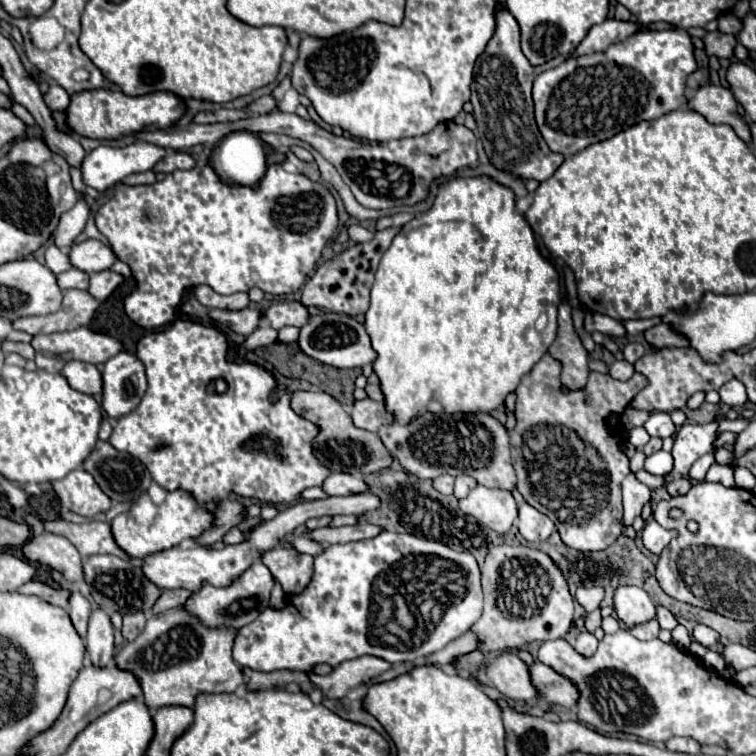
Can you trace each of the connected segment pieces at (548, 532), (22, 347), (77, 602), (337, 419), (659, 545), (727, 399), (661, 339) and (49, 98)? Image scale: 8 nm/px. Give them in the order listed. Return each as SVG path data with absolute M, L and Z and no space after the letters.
M517 491L513 493L513 497L515 497L517 507L519 507L519 521L517 521L519 533L521 533L527 541L531 541L531 543L549 539L549 537L553 535L553 531L555 531L553 521L551 521L547 515L539 513L537 509L533 509Z
M3 341L1 347L3 347L5 353L17 353L17 355L21 355L25 359L33 359L35 357L35 351L33 351L33 347L29 343L9 343L9 341Z
M71 591L71 597L69 597L69 617L71 617L73 627L77 629L77 633L81 637L85 637L89 615L91 615L89 601L79 591Z
M293 391L291 395L291 409L317 423L319 427L319 435L313 439L313 449L315 455L319 457L319 461L329 467L331 471L339 471L339 473L349 473L349 475L367 475L367 473L375 473L379 469L389 467L391 463L391 455L389 451L385 451L381 439L377 439L377 435L363 431L359 427L353 425L351 417L343 411L341 403L337 403L331 395L323 393L323 391Z
M649 517L647 519L647 523L645 523L645 527L643 527L643 545L651 551L651 553L655 553L655 555L661 555L661 551L669 545L669 541L671 541L671 533L667 531L667 529L663 529L653 517Z
M731 379L727 381L721 389L719 389L719 395L721 395L721 401L733 409L743 409L747 407L747 393L745 393L745 387L741 381L737 379Z
M659 323L651 329L647 329L645 339L647 339L647 343L651 343L659 349L663 349L663 347L687 347L689 345L689 341L683 335L679 335L677 331L671 329L671 325L665 325L665 323Z
M51 83L49 91L45 93L45 103L53 111L65 111L69 107L69 93L61 85Z

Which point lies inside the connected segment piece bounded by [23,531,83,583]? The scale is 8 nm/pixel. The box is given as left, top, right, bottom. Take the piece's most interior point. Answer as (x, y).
(55, 551)

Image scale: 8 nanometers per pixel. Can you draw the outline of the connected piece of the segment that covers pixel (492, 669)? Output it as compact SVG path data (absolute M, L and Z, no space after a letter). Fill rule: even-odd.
M505 651L495 663L487 665L487 683L497 687L505 697L521 703L533 703L541 699L541 693L531 683L529 665L519 659L517 653Z

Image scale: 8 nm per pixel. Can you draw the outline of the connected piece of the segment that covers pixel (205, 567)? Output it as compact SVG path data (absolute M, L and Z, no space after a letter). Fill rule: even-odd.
M363 493L363 495L347 495L347 497L327 497L321 501L297 501L295 505L287 507L285 511L281 511L275 519L265 521L263 525L259 525L257 529L251 531L249 539L241 545L227 545L221 551L215 549L205 549L205 547L193 547L193 549L179 549L179 547L171 547L165 551L157 551L151 553L143 559L143 575L157 585L159 589L189 589L189 591L197 591L197 587L201 587L201 581L209 581L211 585L219 587L219 585L229 585L237 575L241 575L255 559L259 559L261 551L273 549L277 547L279 539L285 533L295 531L299 525L303 525L307 519L311 517L321 517L321 515L359 515L363 511L371 511L379 507L379 499L375 495Z

